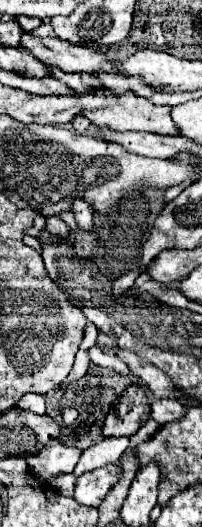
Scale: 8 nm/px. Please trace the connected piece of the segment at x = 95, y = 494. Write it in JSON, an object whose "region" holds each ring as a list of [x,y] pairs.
{"region":[[[107,464],[99,470],[87,472],[77,478],[73,498],[85,506],[99,506],[105,494],[117,484],[117,466]]]}

